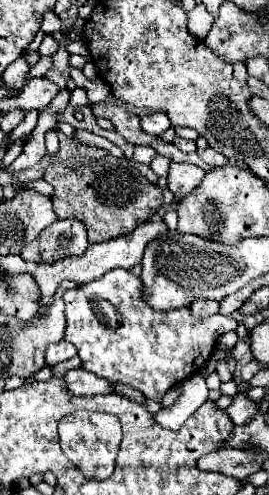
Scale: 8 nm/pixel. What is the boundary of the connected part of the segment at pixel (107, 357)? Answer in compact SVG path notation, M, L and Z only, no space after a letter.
M113 269L97 281L67 289L63 293L63 301L65 301L65 317L67 317L65 341L77 347L79 357L83 361L83 369L95 373L97 377L109 379L111 383L115 381L129 383L131 387L139 389L147 399L153 401L161 401L167 389L185 381L187 377L191 377L191 373L199 373L203 369L217 343L217 333L237 331L237 327L241 325L237 319L223 317L219 313L207 319L197 319L189 311L189 307L173 309L173 311L151 309L141 299L139 277L135 277L127 269Z

